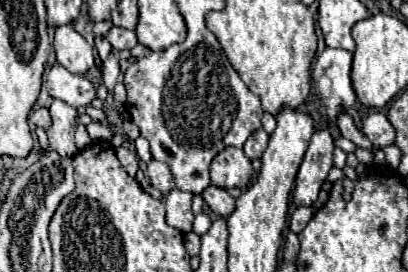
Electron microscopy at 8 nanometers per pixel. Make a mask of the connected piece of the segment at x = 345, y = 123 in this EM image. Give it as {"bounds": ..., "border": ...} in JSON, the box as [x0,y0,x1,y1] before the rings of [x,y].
{"bounds":[338,112,374,150],"border":[[[340,112],[340,114],[338,114],[338,128],[340,128],[342,136],[348,138],[348,140],[352,140],[356,146],[360,146],[360,148],[372,148],[372,150],[374,150],[372,142],[362,134],[362,130],[356,128],[354,118],[352,118],[348,112]]]}

